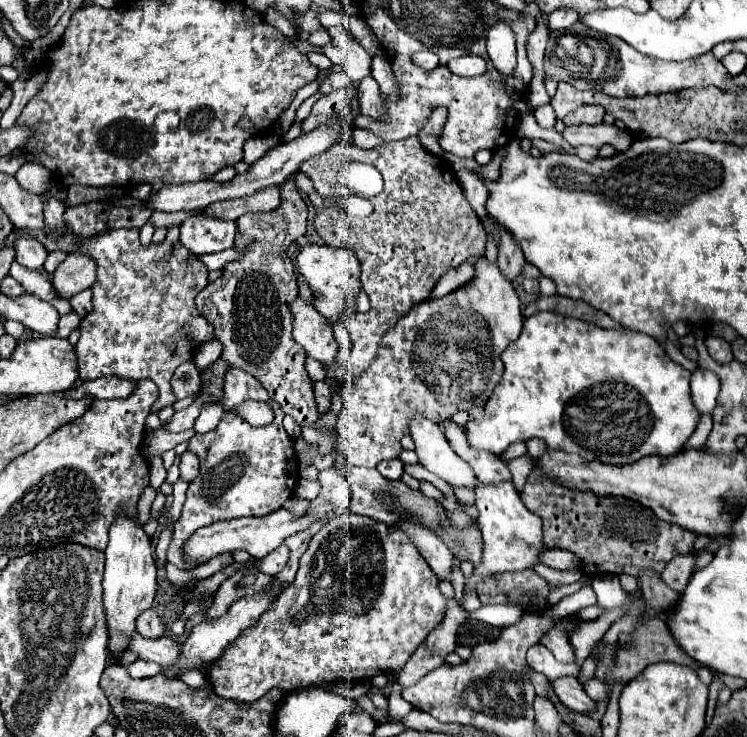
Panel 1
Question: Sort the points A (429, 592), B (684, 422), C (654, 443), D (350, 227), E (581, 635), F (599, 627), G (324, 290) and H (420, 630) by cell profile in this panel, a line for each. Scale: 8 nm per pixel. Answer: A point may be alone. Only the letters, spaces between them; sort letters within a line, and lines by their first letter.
A H
B C
D
E F
G

